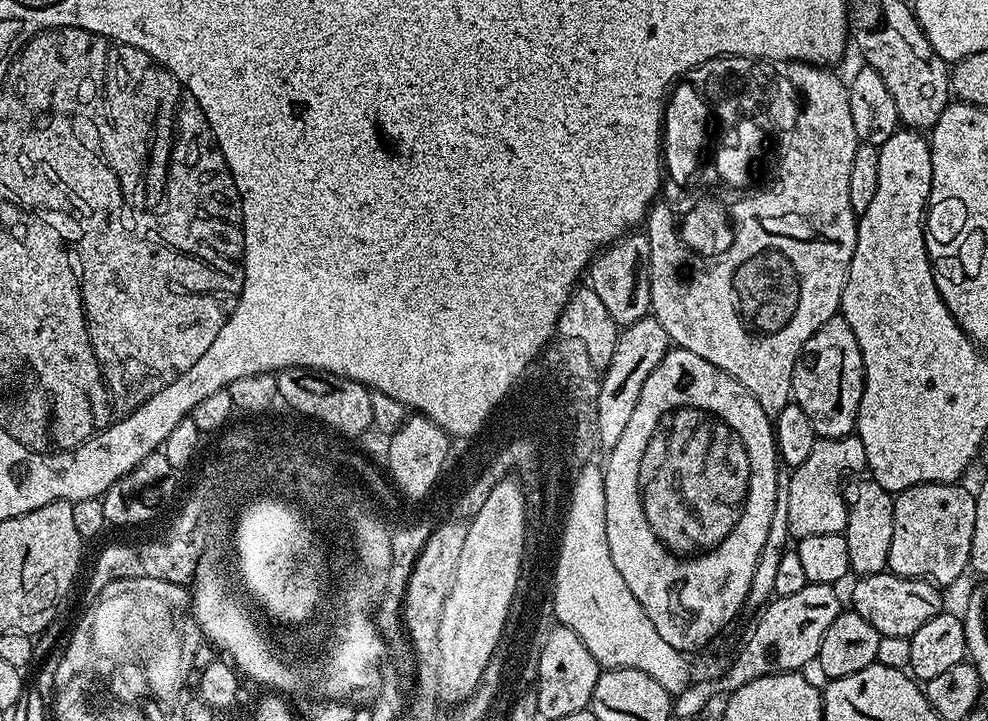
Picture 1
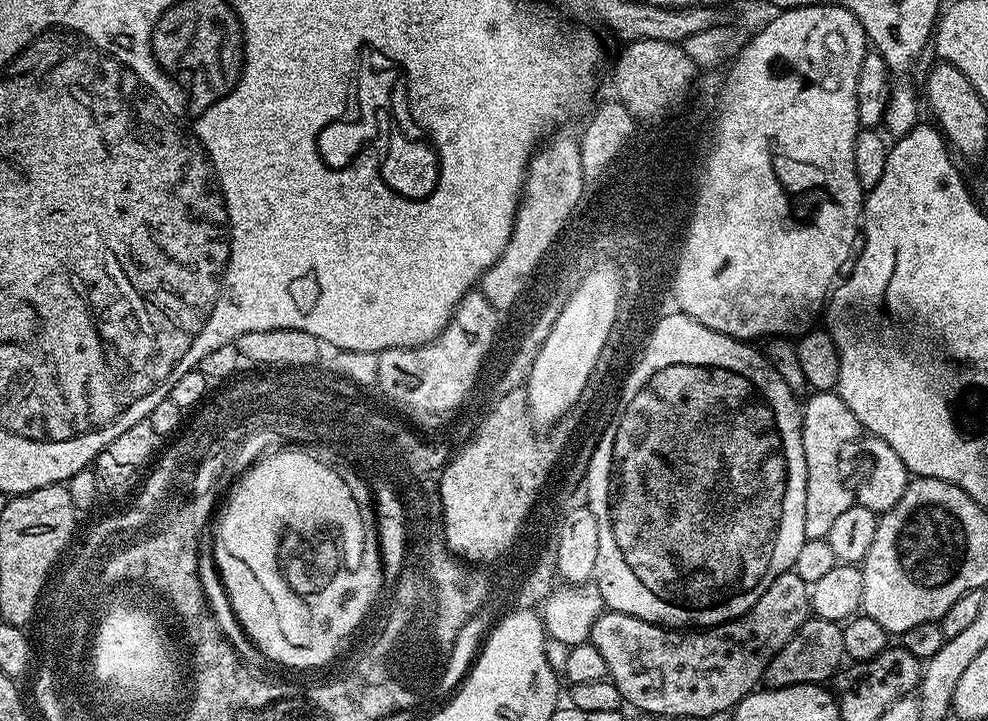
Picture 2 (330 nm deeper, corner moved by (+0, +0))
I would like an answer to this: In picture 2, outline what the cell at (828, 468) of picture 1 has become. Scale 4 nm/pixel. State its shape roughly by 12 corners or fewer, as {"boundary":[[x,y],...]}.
{"boundary":[[834,390],[800,414],[805,537],[822,540],[854,503],[840,451],[858,418]]}

